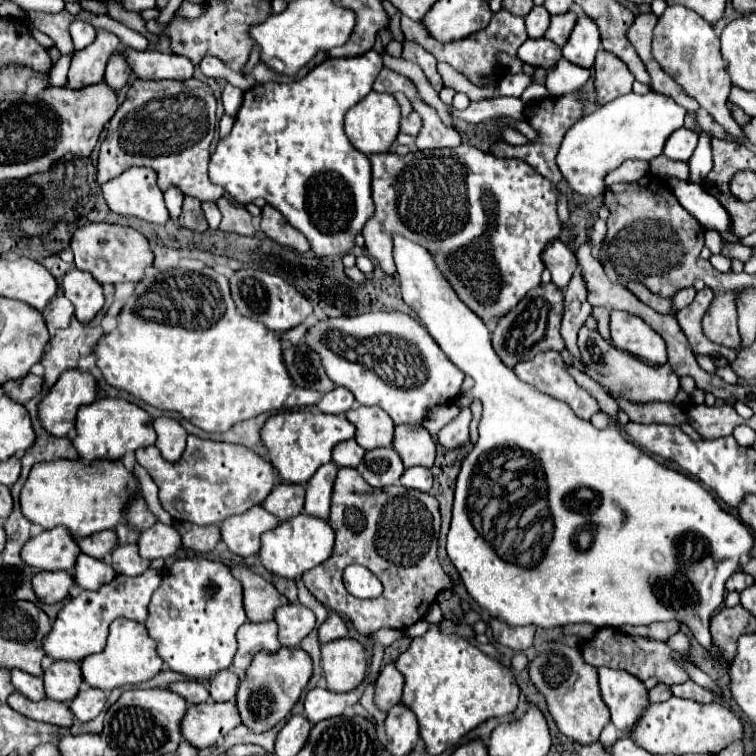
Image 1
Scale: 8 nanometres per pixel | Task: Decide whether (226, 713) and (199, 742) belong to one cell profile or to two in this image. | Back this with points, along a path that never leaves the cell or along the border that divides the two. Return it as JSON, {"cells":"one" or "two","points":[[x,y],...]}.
{"cells":"one","points":[[214,726]]}

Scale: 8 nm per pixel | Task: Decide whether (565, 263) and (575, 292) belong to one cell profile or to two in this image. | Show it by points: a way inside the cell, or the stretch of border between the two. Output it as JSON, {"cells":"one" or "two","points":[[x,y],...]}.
{"cells":"two","points":[[563,291],[569,285],[569,282],[572,280],[573,274],[576,272],[576,269],[579,266]]}

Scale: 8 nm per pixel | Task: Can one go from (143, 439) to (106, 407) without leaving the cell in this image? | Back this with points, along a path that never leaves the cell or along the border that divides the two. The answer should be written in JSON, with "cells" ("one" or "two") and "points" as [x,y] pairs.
{"cells":"one","points":[[115,411]]}

